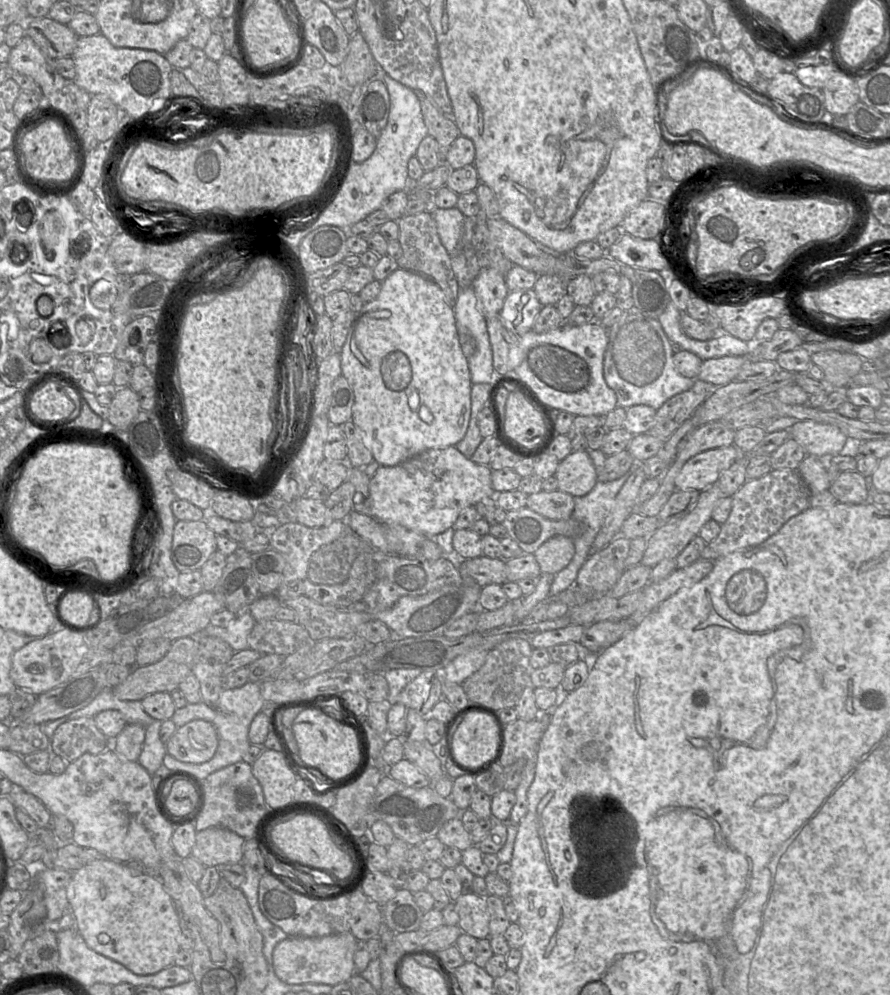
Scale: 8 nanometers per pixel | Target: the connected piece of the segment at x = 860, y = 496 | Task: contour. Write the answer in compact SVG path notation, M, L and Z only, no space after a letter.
M858 471L841 472L829 490L840 503L862 504L870 501L869 479Z

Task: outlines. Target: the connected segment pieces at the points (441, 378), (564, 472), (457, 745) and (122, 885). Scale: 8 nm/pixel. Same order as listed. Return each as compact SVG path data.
M397 268L382 283L378 296L355 313L340 352L341 373L354 393L352 422L381 466L396 466L421 453L455 447L468 428L471 413L471 375L462 352L454 309L431 279Z
M587 450L572 451L559 462L554 476L558 490L580 497L594 488L598 481L598 470Z
M469 713L452 738L455 758L469 767L479 767L492 759L497 749L497 727L484 713Z
M112 859L93 861L72 872L68 901L74 928L96 953L122 964L136 975L153 975L174 964L181 950L179 918L173 899L153 873L133 873L122 862Z

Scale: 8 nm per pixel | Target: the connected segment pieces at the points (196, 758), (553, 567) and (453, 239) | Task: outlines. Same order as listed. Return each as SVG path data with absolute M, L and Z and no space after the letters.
M193 720L177 727L165 744L167 753L175 759L192 764L209 761L218 747L215 726L206 720Z
M557 535L545 541L534 556L543 574L555 575L573 559L575 545L573 538Z
M431 207L428 211L436 222L437 232L442 245L450 257L451 255L456 255L463 234L465 216L457 207L448 209Z

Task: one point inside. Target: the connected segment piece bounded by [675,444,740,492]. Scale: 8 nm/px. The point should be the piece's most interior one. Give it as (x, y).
(703, 470)

